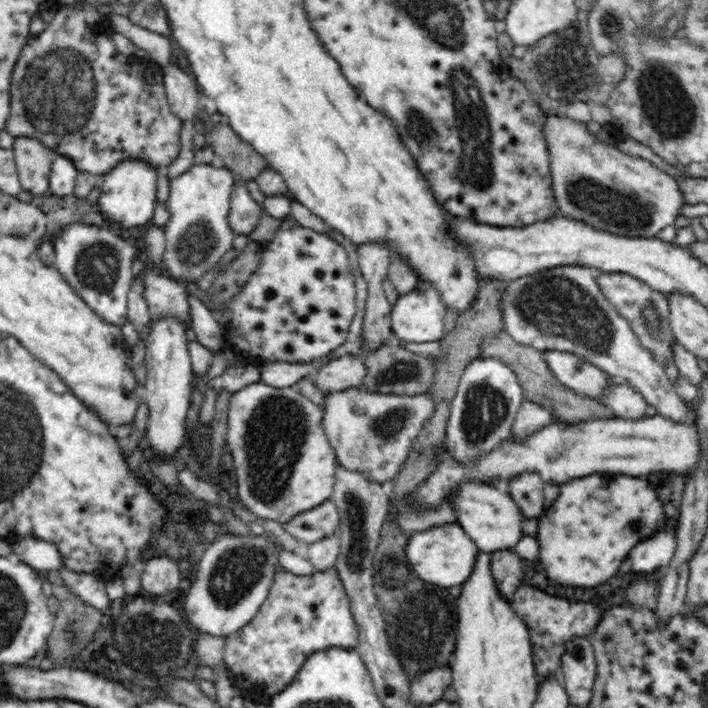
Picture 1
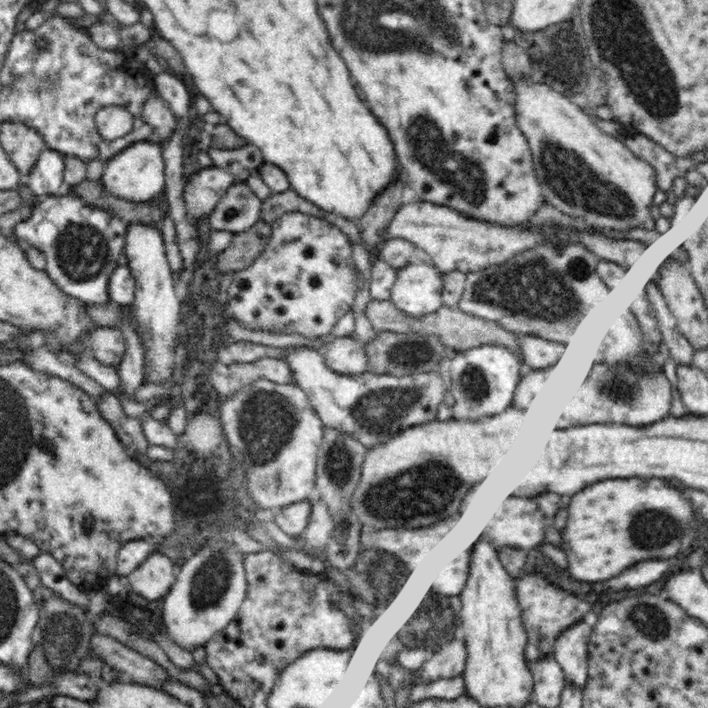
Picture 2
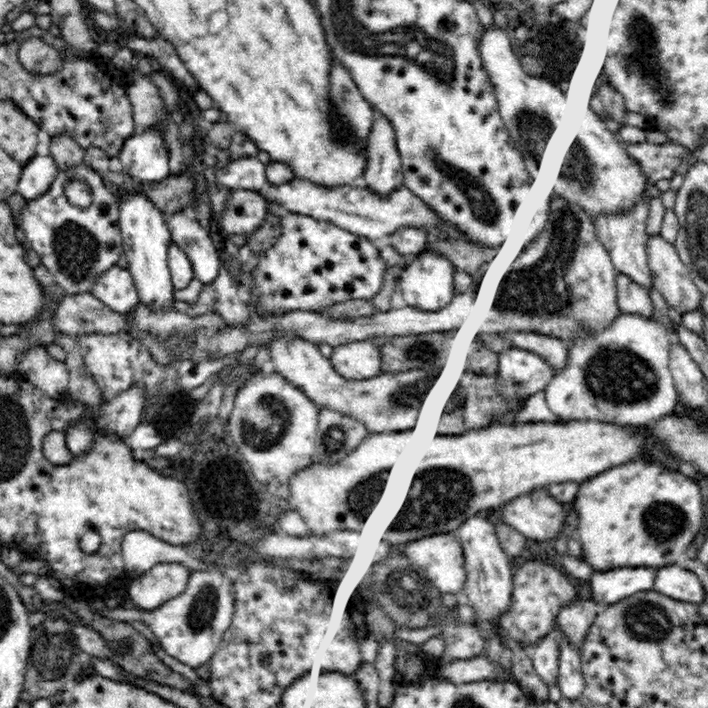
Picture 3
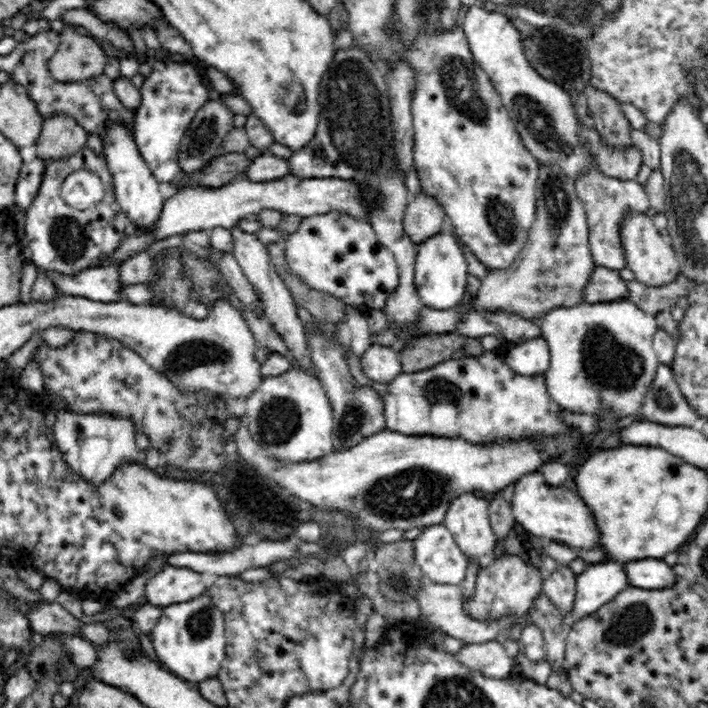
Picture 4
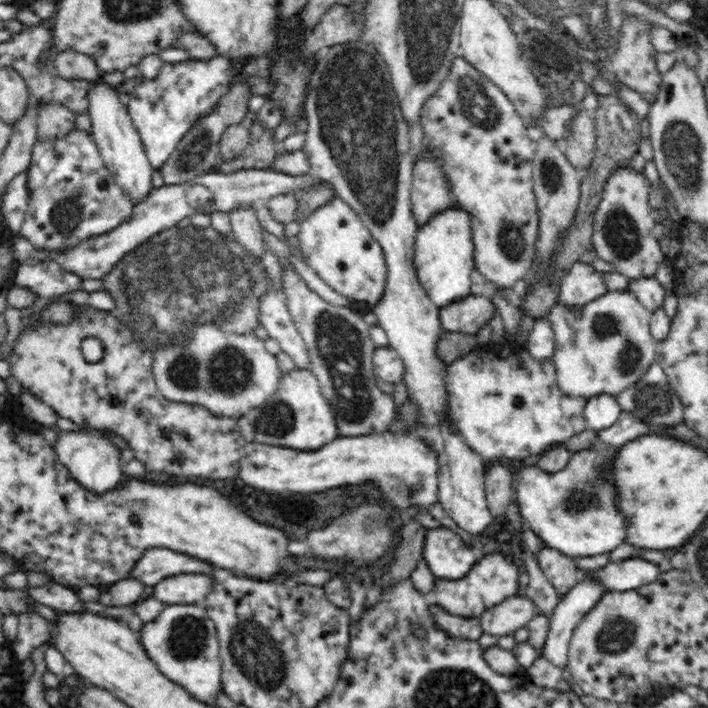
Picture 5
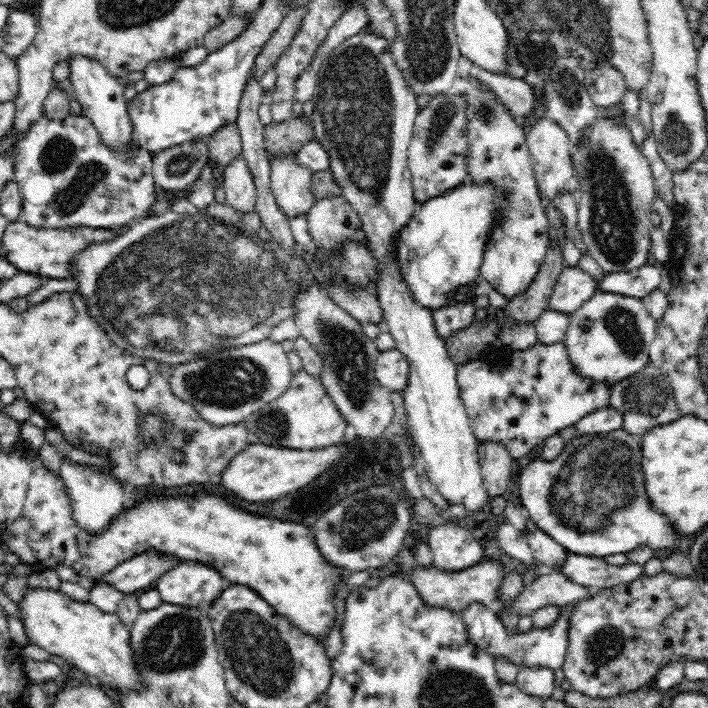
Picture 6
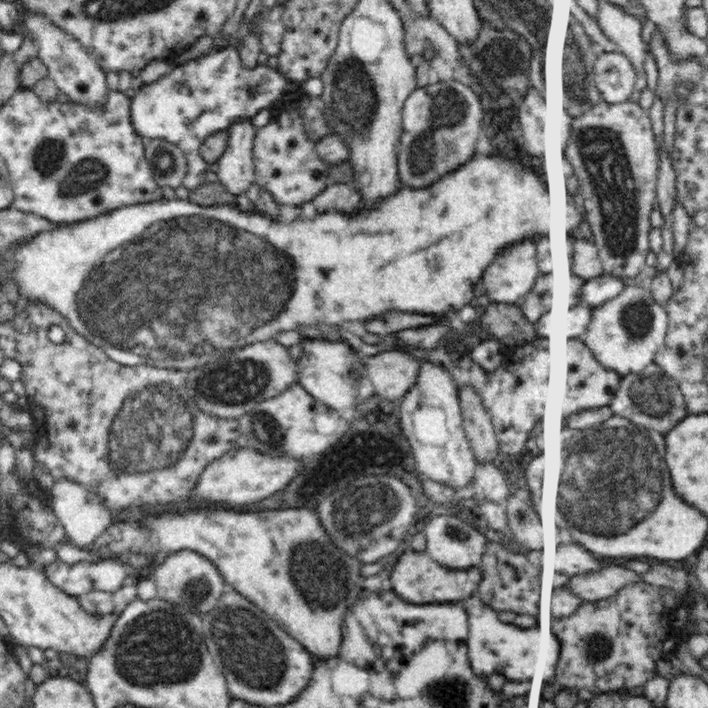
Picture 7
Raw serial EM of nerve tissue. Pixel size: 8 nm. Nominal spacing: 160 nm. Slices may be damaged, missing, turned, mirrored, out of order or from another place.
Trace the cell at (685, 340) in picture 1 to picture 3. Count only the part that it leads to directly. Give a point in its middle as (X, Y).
(669, 275)

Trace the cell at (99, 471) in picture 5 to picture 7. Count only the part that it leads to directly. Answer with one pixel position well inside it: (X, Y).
(84, 519)

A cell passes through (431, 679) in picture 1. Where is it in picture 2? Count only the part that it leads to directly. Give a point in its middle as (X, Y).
(449, 662)

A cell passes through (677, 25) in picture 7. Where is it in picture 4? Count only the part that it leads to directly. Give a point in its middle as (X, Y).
(698, 194)

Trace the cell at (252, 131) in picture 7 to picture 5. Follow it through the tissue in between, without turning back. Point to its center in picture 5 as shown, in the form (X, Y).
(246, 230)

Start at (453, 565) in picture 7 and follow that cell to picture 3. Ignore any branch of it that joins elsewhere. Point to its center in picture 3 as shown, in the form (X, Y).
(439, 555)

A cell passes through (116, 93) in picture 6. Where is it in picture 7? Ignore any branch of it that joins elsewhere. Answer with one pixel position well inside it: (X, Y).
(69, 64)

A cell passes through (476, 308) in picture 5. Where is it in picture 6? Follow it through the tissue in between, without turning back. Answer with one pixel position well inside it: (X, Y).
(451, 319)

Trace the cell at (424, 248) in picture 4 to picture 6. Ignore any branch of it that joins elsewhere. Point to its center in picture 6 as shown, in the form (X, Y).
(440, 254)

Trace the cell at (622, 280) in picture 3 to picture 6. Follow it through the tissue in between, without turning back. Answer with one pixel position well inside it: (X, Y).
(575, 287)

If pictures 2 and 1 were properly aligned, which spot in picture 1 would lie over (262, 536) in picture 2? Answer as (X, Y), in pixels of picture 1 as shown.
(272, 544)

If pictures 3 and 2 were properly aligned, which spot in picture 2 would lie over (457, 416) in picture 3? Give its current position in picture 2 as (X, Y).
(438, 405)

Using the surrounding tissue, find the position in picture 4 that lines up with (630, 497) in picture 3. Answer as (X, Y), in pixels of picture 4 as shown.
(619, 493)

